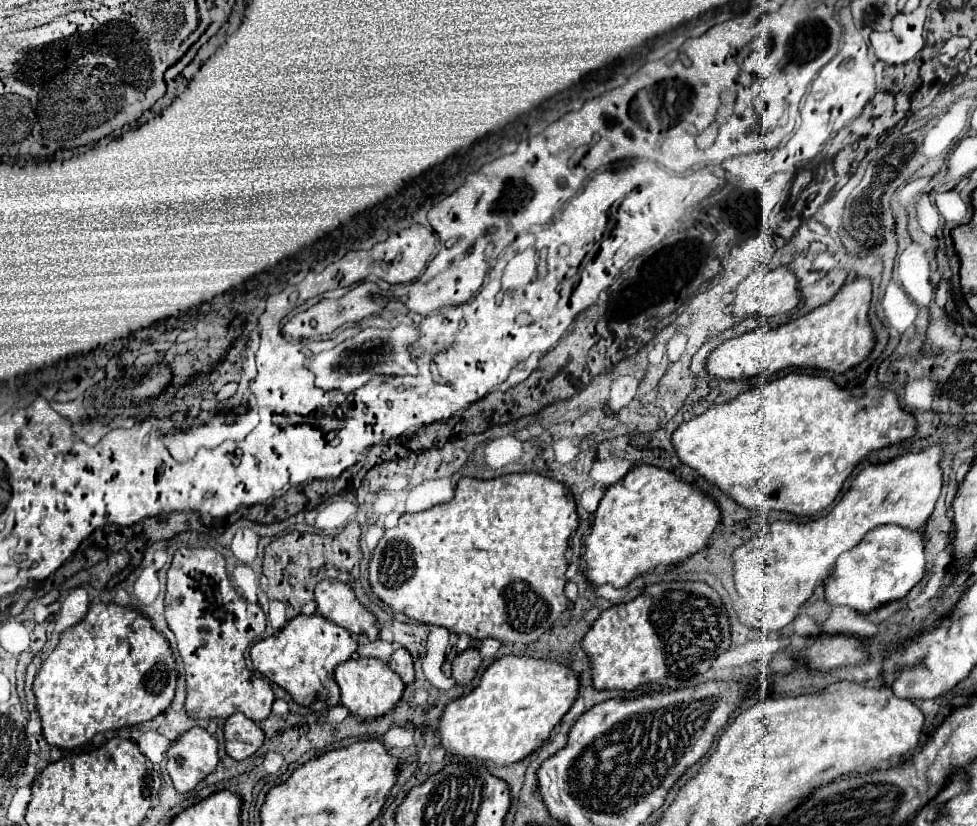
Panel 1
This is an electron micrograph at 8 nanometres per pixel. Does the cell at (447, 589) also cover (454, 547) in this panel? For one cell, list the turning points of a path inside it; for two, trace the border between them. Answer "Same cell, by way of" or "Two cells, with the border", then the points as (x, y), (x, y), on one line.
Same cell, by way of (461, 568)

